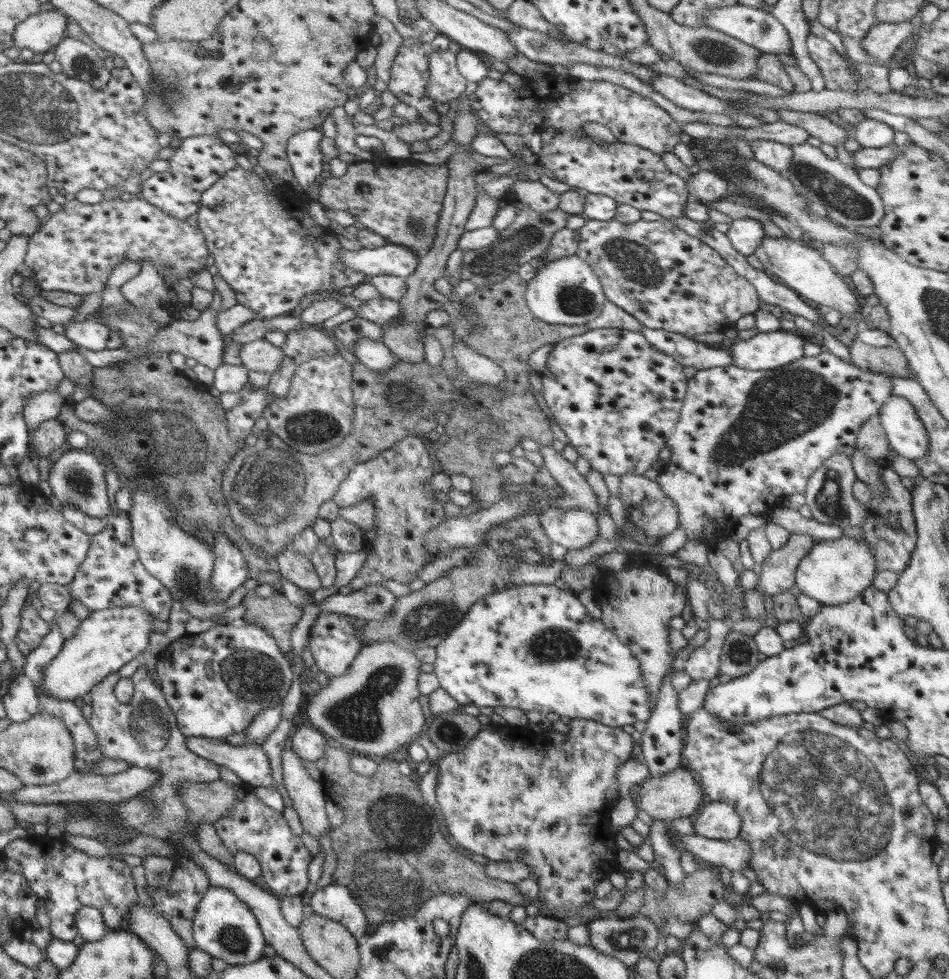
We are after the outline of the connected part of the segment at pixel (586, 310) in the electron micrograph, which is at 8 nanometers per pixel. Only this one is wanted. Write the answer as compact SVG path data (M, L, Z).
M574 255L537 265L537 273L527 282L525 298L535 318L552 325L585 326L595 320L607 298L592 266Z

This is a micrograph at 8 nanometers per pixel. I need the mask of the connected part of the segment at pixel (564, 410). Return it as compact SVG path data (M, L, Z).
M598 328L584 331L584 333L576 337L563 338L550 350L547 365L541 373L543 380L542 390L544 390L544 395L541 398L543 399L543 407L552 412L556 423L562 428L562 432L568 436L570 446L576 449L580 457L588 461L592 470L596 470L600 474L614 474L614 476L628 473L642 475L646 470L652 468L652 464L659 459L660 450L667 446L668 437L672 435L676 422L678 422L680 409L684 402L684 395L686 395L688 379L683 373L683 367L671 356L660 352L660 350L656 350L656 347L652 346L639 332L618 328Z

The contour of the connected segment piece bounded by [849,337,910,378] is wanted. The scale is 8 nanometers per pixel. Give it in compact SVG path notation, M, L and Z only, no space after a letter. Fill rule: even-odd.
M858 337L849 345L850 358L854 365L867 371L882 371L894 377L909 377L910 364L902 350L888 347L873 347Z

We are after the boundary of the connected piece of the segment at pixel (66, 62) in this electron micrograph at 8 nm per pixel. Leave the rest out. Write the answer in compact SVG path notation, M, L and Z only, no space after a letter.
M68 36L53 49L43 53L39 60L46 65L56 60L62 65L64 75L91 82L94 89L102 89L111 77L97 51L90 45Z

